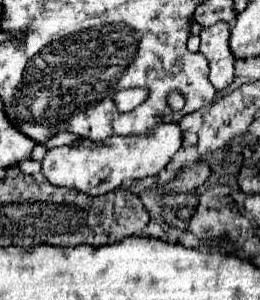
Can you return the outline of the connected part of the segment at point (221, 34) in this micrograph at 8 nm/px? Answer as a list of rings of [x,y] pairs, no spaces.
[[[217,22],[215,26],[201,30],[201,48],[199,52],[209,60],[209,80],[221,92],[233,82],[233,64],[235,56],[229,48],[229,26]]]

